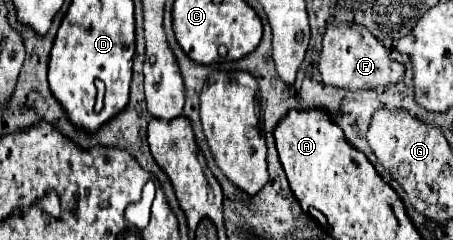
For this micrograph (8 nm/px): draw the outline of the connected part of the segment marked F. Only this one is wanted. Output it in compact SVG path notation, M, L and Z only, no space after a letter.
M338 23L326 29L318 67L324 83L348 89L372 89L378 85L398 83L404 77L404 63L394 61L390 51L364 25L358 23Z

